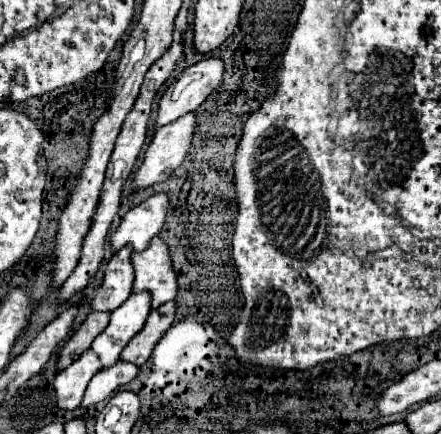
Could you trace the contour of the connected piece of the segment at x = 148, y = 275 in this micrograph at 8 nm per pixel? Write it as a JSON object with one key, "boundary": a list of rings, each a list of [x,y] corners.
{"boundary":[[[154,236],[146,250],[132,254],[132,264],[136,272],[134,292],[152,292],[154,308],[176,298],[176,272],[172,266],[168,244],[162,240],[162,236]]]}

